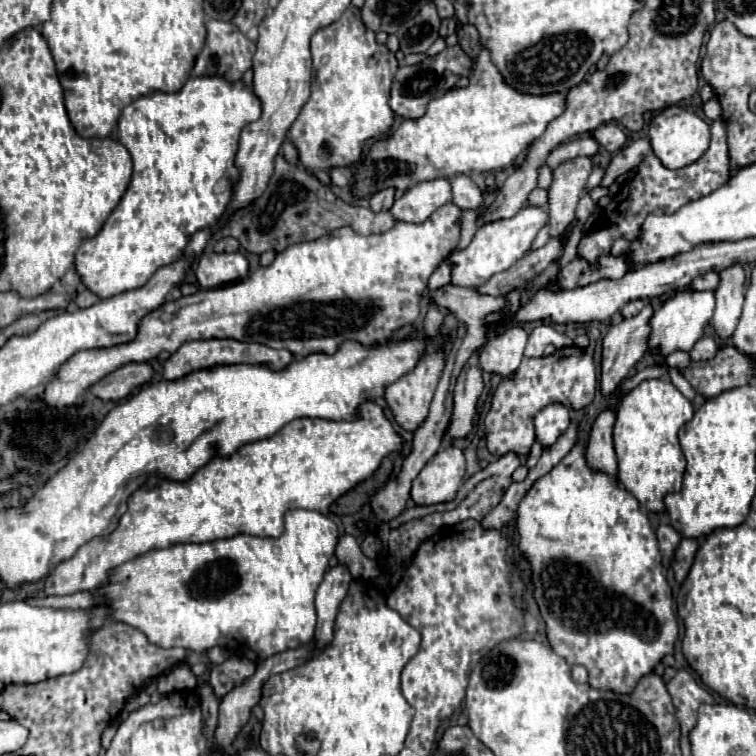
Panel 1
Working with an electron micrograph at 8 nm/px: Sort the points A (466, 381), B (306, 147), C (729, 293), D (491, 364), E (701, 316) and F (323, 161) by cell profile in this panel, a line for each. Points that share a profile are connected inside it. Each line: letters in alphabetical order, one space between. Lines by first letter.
A
B F
C
D
E

